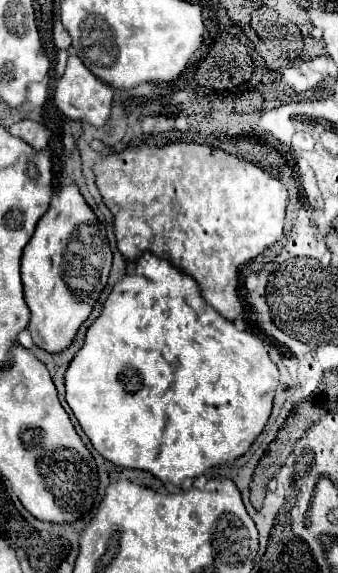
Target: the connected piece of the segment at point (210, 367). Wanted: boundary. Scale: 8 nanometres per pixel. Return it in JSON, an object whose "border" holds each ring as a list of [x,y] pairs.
{"border":[[[143,254],[137,262],[135,262],[135,270],[127,272],[115,286],[113,292],[109,294],[103,314],[95,320],[95,324],[89,328],[87,338],[85,338],[85,346],[77,352],[77,356],[73,358],[73,362],[67,368],[65,374],[65,386],[67,386],[67,404],[71,406],[75,418],[79,420],[83,432],[87,434],[87,438],[91,440],[93,448],[107,458],[109,462],[123,466],[123,468],[133,468],[133,470],[145,470],[151,472],[155,478],[159,478],[161,482],[171,482],[175,486],[179,486],[185,478],[195,478],[201,476],[205,470],[221,466],[221,464],[229,464],[233,460],[237,460],[239,456],[243,456],[251,444],[257,440],[257,436],[263,432],[269,416],[271,416],[271,408],[273,408],[273,398],[275,398],[275,388],[279,384],[279,370],[277,366],[271,362],[263,342],[255,336],[251,336],[249,332],[241,332],[233,326],[233,322],[225,320],[221,314],[217,314],[213,308],[209,308],[205,304],[205,300],[199,294],[199,286],[193,278],[185,276],[183,272],[175,270],[173,264],[169,264],[163,258],[157,258],[153,254]]]}

